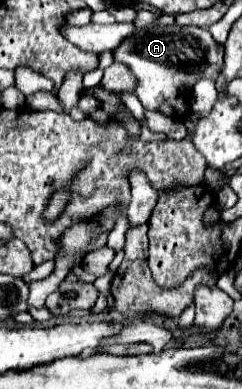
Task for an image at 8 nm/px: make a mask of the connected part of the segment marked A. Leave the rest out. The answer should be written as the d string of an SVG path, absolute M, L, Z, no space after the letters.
M151 23L125 37L119 47L113 49L113 59L131 69L133 77L137 79L133 91L143 107L159 109L163 99L171 95L181 97L183 91L191 91L199 79L207 77L215 81L223 69L223 45L219 45L203 27Z

